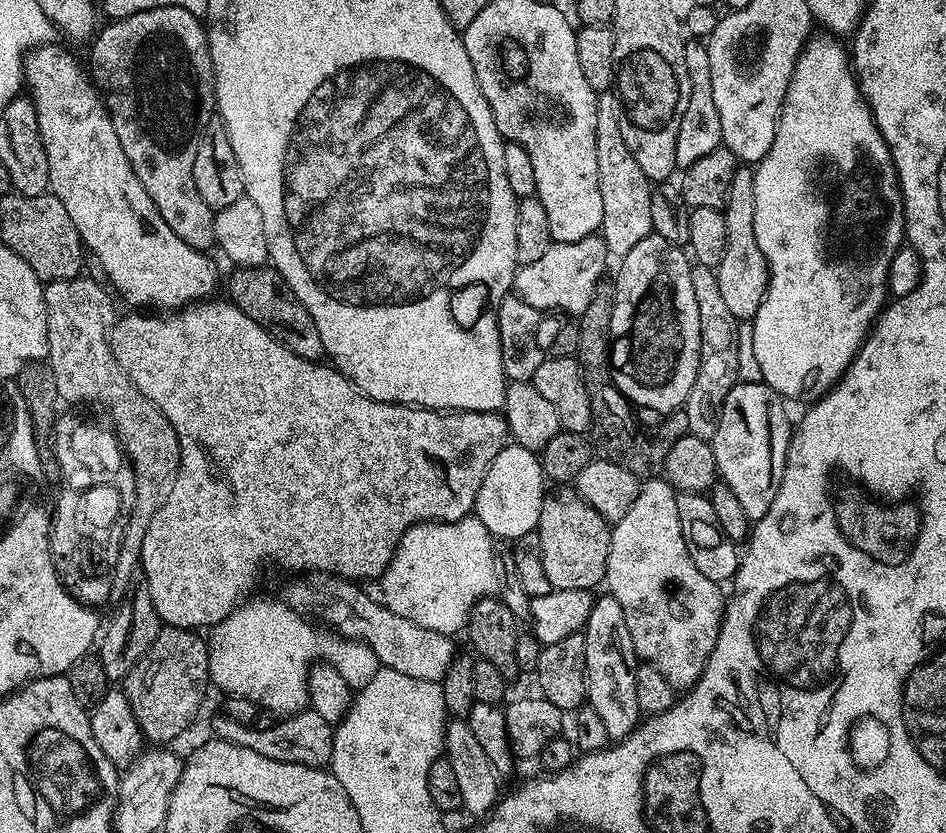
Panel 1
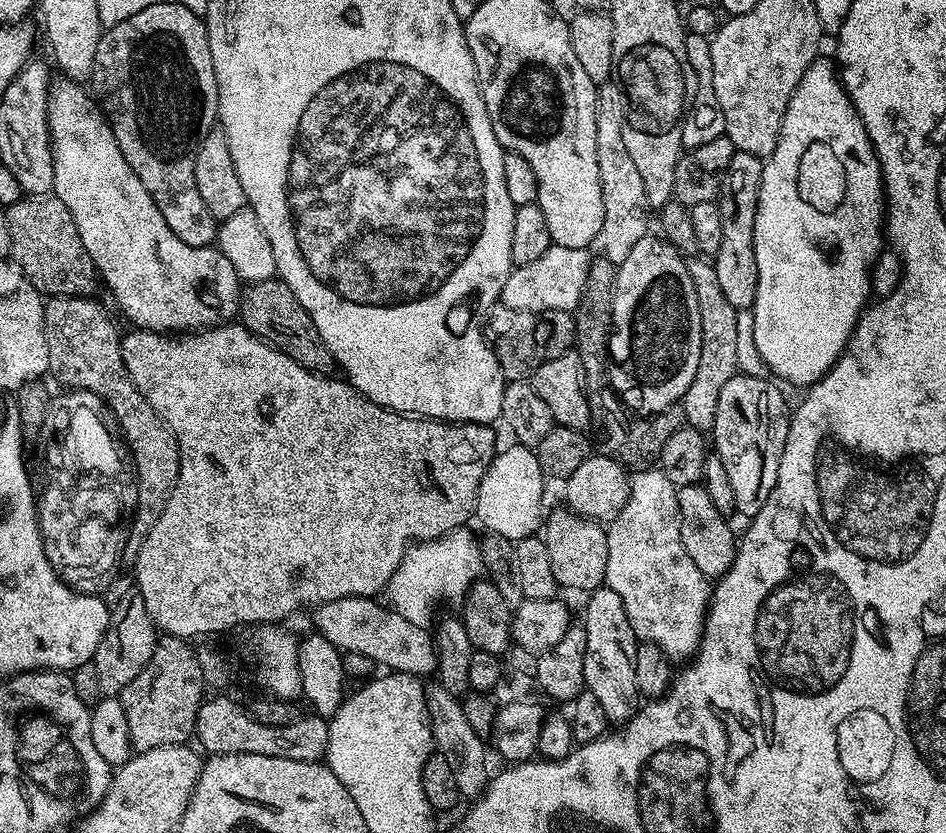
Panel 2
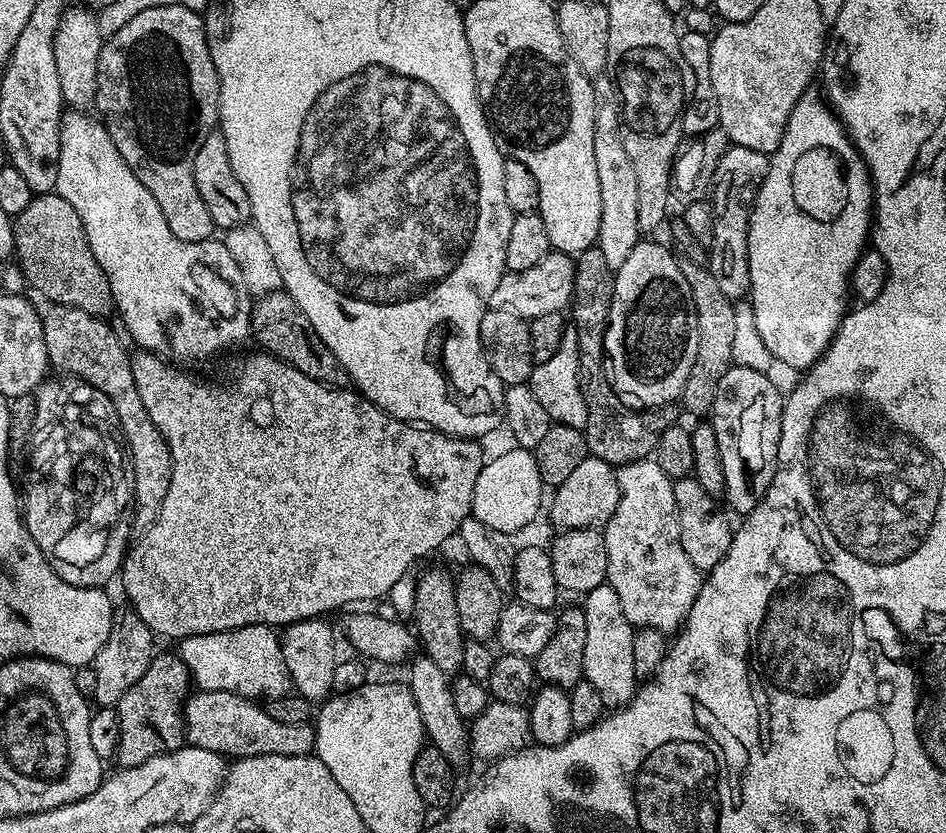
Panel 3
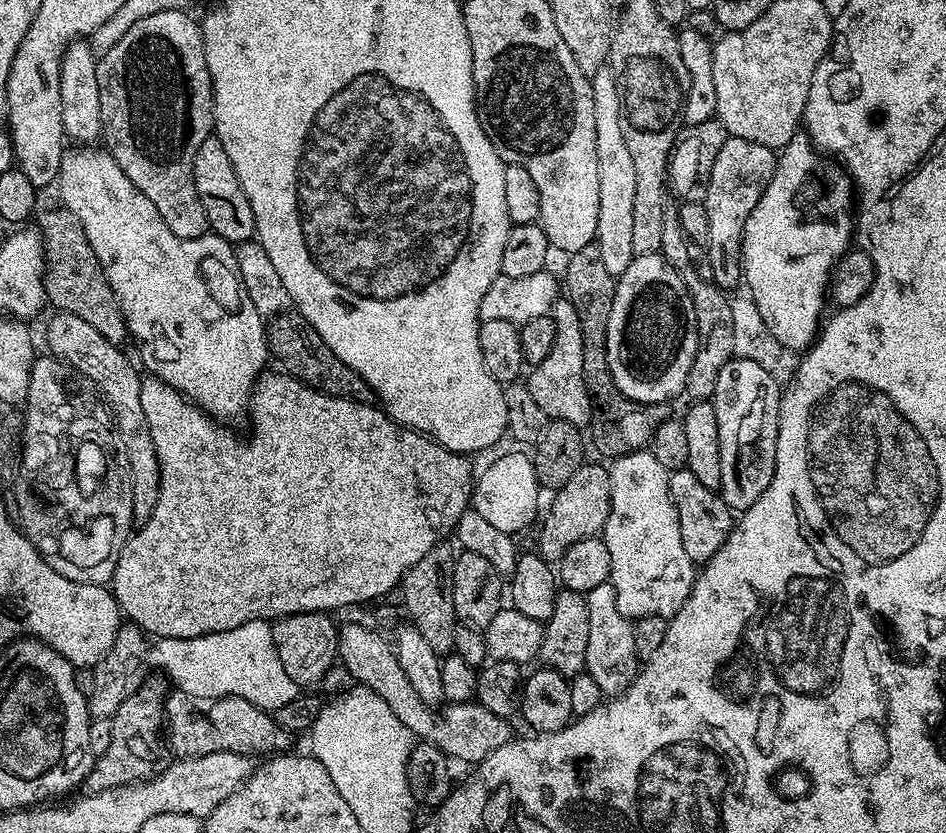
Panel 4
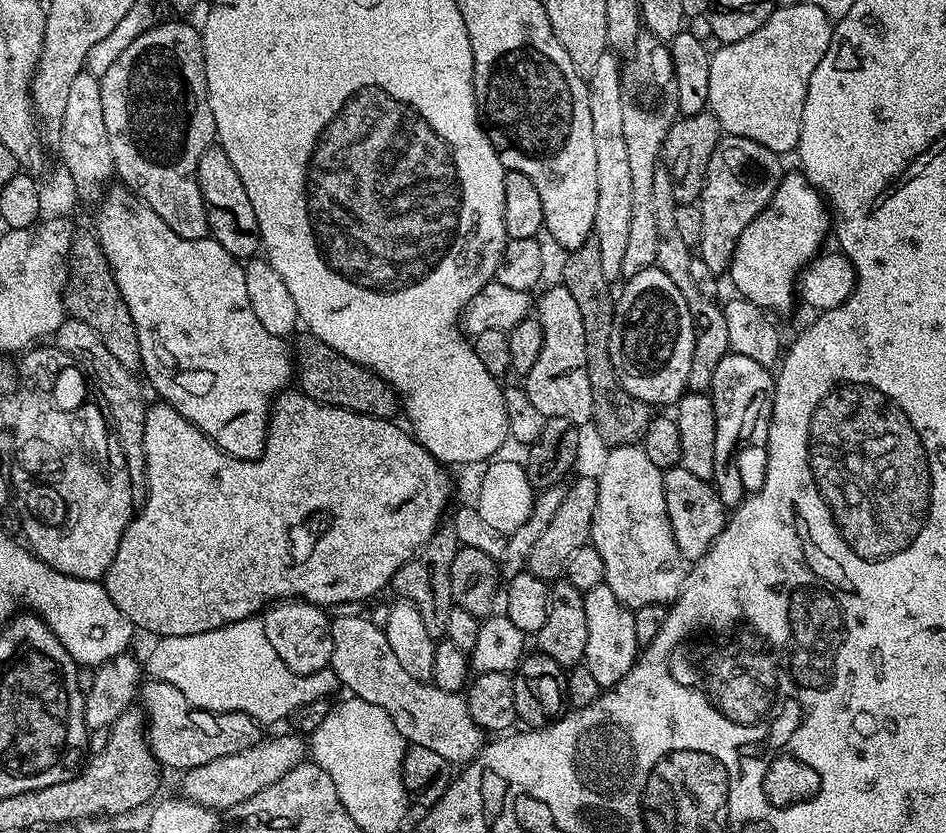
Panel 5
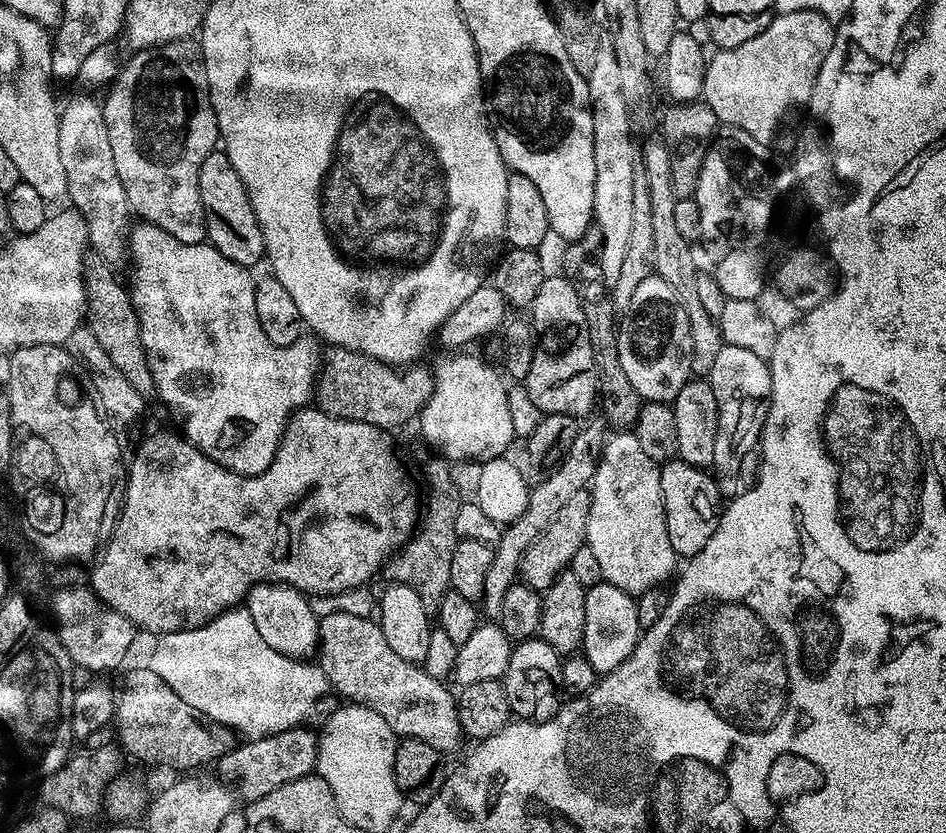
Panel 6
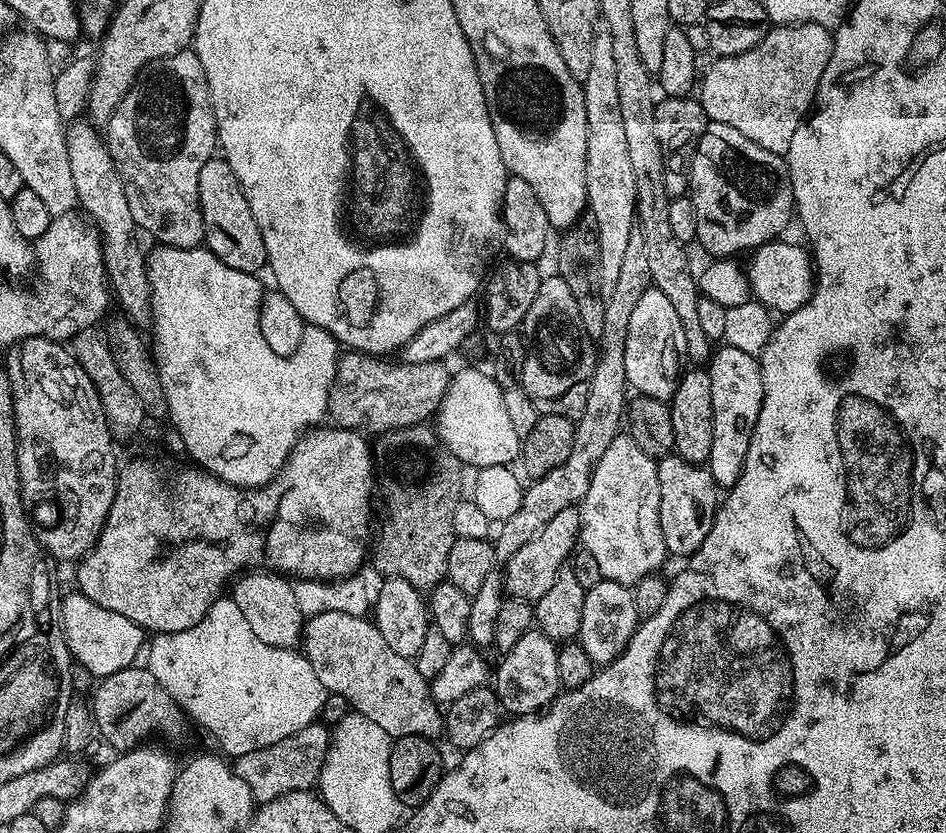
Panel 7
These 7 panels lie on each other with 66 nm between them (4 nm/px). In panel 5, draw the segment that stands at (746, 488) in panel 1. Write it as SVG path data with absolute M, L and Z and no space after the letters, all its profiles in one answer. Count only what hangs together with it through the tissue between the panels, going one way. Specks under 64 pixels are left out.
M729 351L714 369L714 382L710 395L714 402L714 414L718 418L718 438L714 438L714 474L712 480L725 509L735 509L746 495L744 476L732 459L751 444L768 443L768 426L772 422L772 399L776 393L776 381L767 368L758 366L754 358Z

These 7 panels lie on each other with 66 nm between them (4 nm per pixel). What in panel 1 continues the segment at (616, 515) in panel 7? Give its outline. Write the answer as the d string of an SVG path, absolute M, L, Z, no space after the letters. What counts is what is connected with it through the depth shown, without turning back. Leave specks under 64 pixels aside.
M648 478L641 483L630 510L611 525L604 580L608 584L607 591L618 598L618 606L622 606L637 657L645 664L653 664L672 688L687 690L696 685L714 650L720 621L724 618L726 596L720 593L723 592L721 585L710 582L706 574L698 571L694 558L690 558L690 550L686 550L686 538L682 538L682 525L678 522L676 494L676 489L663 478Z

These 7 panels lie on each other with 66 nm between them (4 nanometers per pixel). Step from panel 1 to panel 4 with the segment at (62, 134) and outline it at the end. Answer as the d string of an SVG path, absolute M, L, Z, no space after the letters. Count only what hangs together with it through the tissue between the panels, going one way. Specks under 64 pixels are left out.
M92 146L88 149L81 149L77 156L72 156L72 154L64 155L60 167L58 189L60 188L60 196L64 199L61 200L63 207L67 208L69 212L73 212L78 218L78 222L82 222L82 230L86 230L86 238L90 242L90 250L94 250L94 254L106 274L106 282L110 282L110 290L114 290L114 294L122 306L122 314L126 318L128 335L133 341L136 339L136 344L140 347L141 361L139 360L139 363L141 365L144 363L149 368L147 371L151 375L156 376L162 382L166 382L174 390L178 390L185 398L191 400L196 407L201 408L203 412L207 412L213 420L232 422L228 420L238 419L243 412L245 415L249 411L252 388L256 385L265 369L269 367L270 349L265 317L258 314L254 302L250 302L250 294L246 294L246 282L242 282L242 270L238 270L236 248L229 244L227 240L223 240L221 236L215 234L205 234L193 240L178 238L178 234L174 234L174 230L170 230L170 226L166 226L166 222L162 222L162 214L158 214L154 202L150 202L150 198L146 198L146 194L142 190L138 190L138 186L134 186L134 182L130 182L130 178L126 178L122 166L118 166L118 162L114 157L107 150L100 149L99 152L98 149L99 147Z

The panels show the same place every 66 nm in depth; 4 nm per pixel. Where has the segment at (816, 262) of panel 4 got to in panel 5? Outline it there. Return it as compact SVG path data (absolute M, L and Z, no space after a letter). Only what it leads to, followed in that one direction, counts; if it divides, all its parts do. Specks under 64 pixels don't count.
M789 171L780 179L778 190L774 198L760 213L742 230L742 234L736 243L736 249L732 255L730 265L730 277L732 284L737 288L739 295L745 300L760 305L765 310L772 308L788 308L792 304L792 296L798 292L798 277L817 256L821 255L825 247L824 239L830 236L830 212L826 207L823 196L817 192L816 187L809 182L807 177L799 171Z

